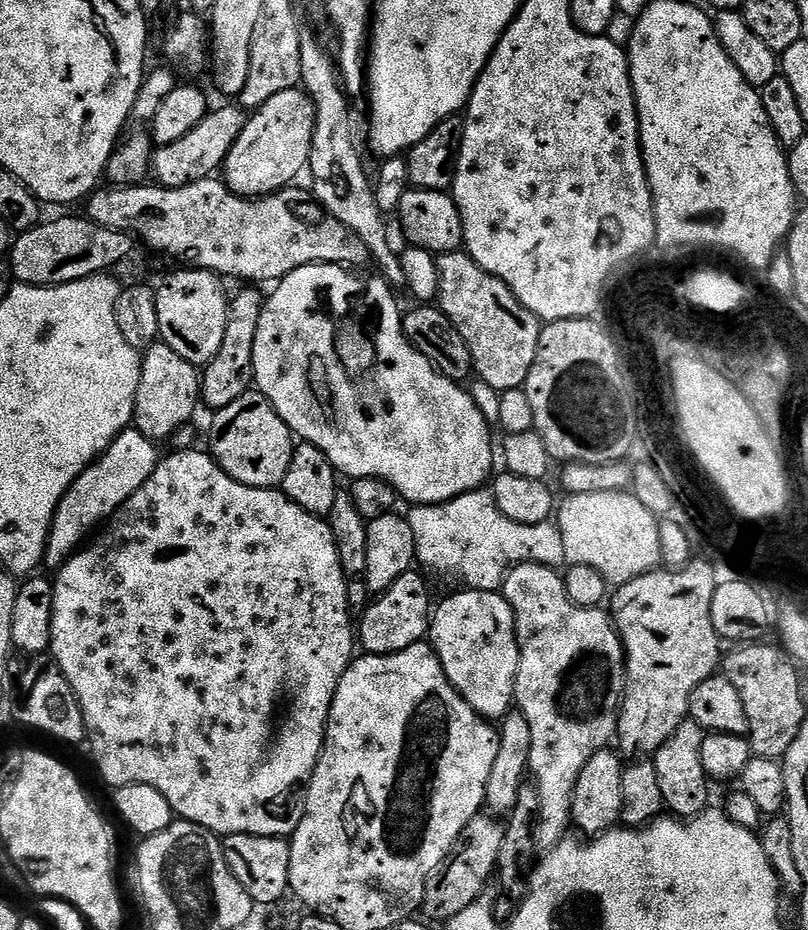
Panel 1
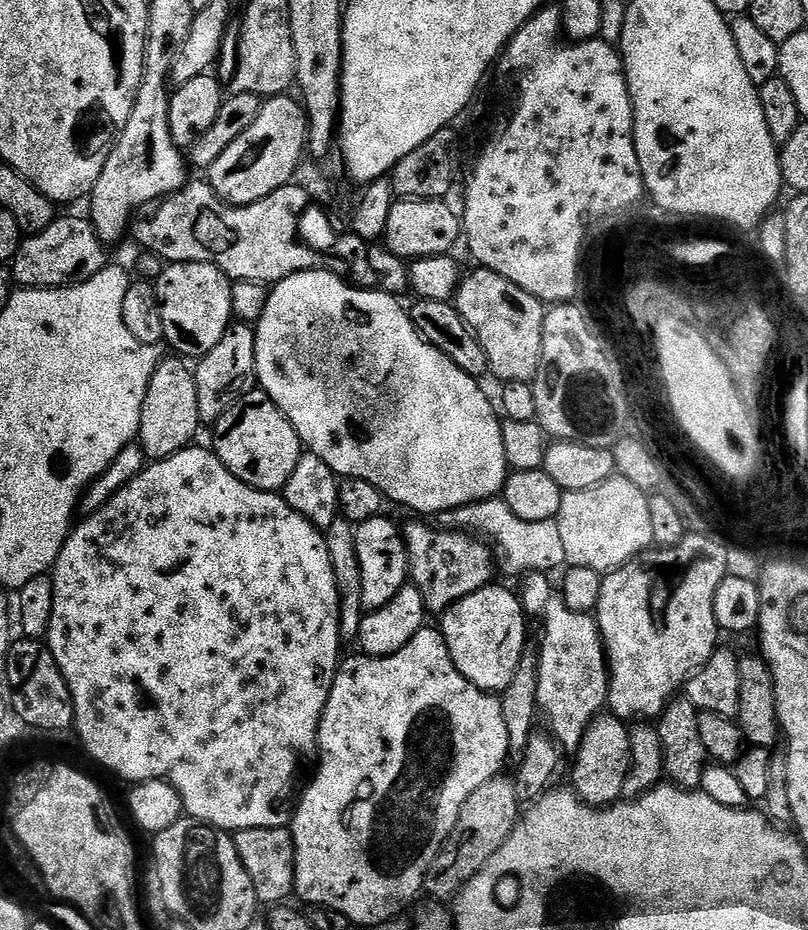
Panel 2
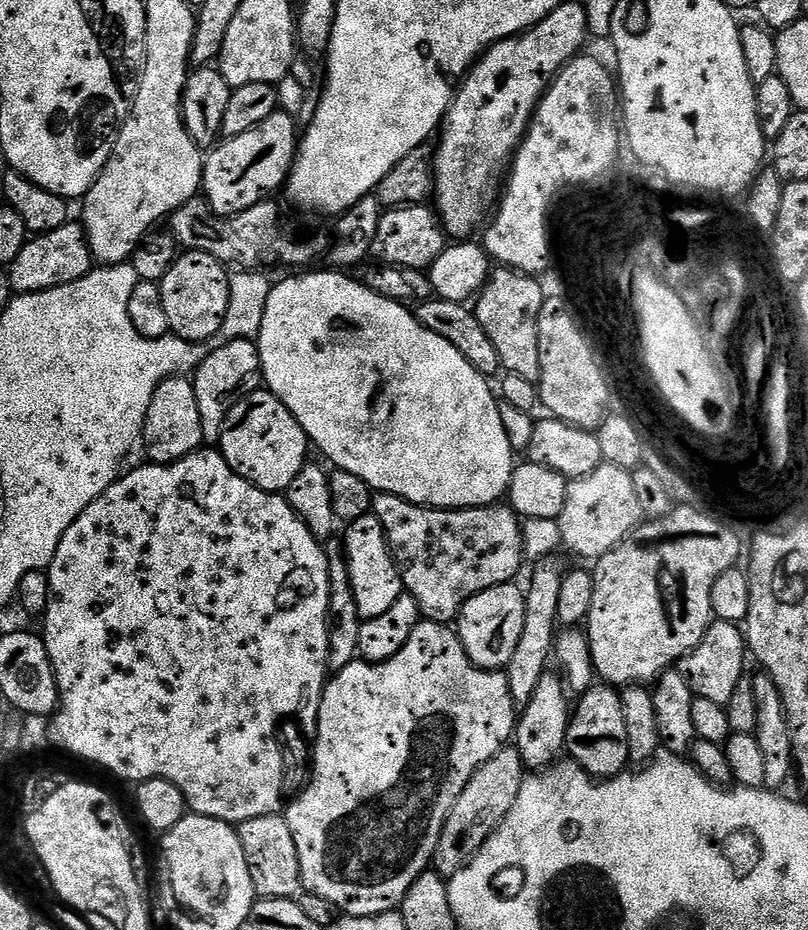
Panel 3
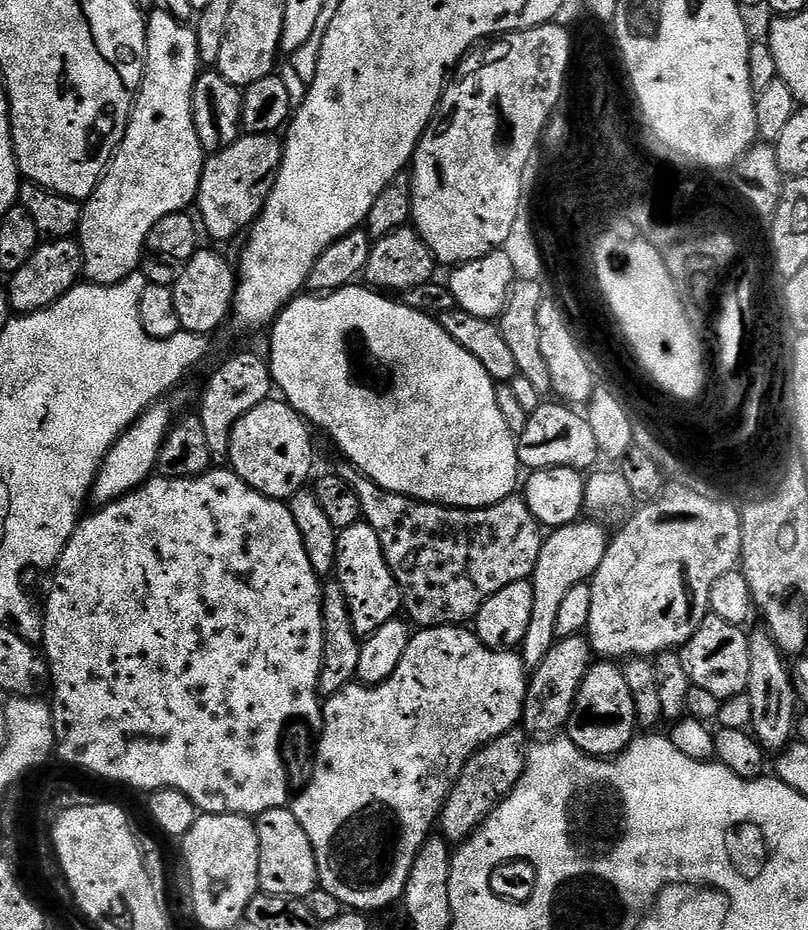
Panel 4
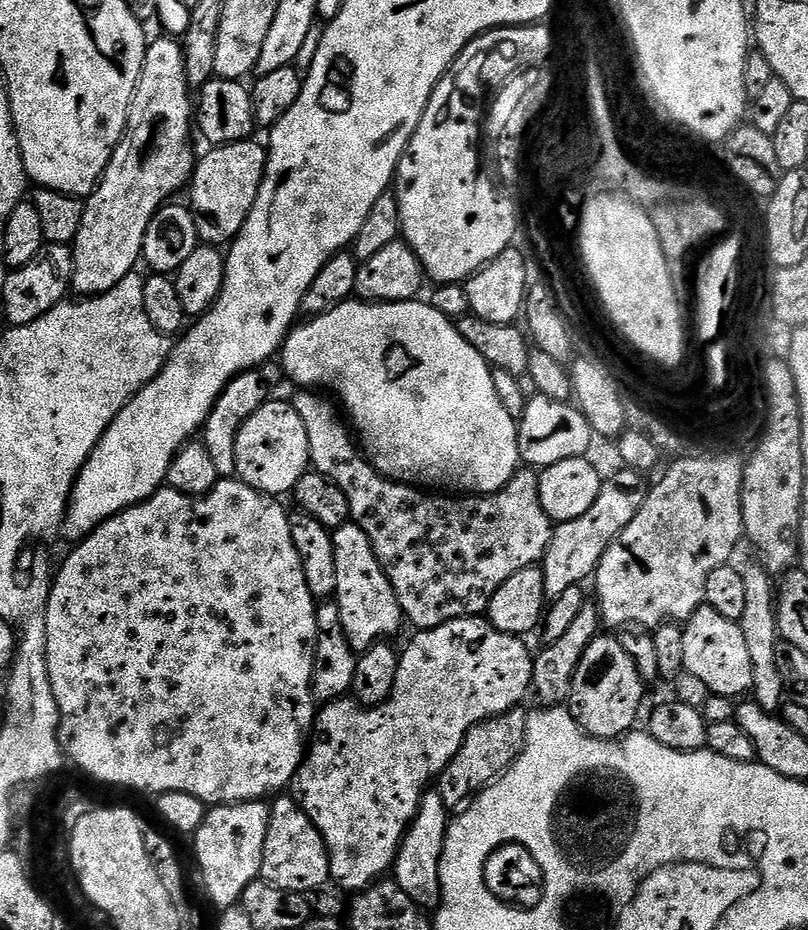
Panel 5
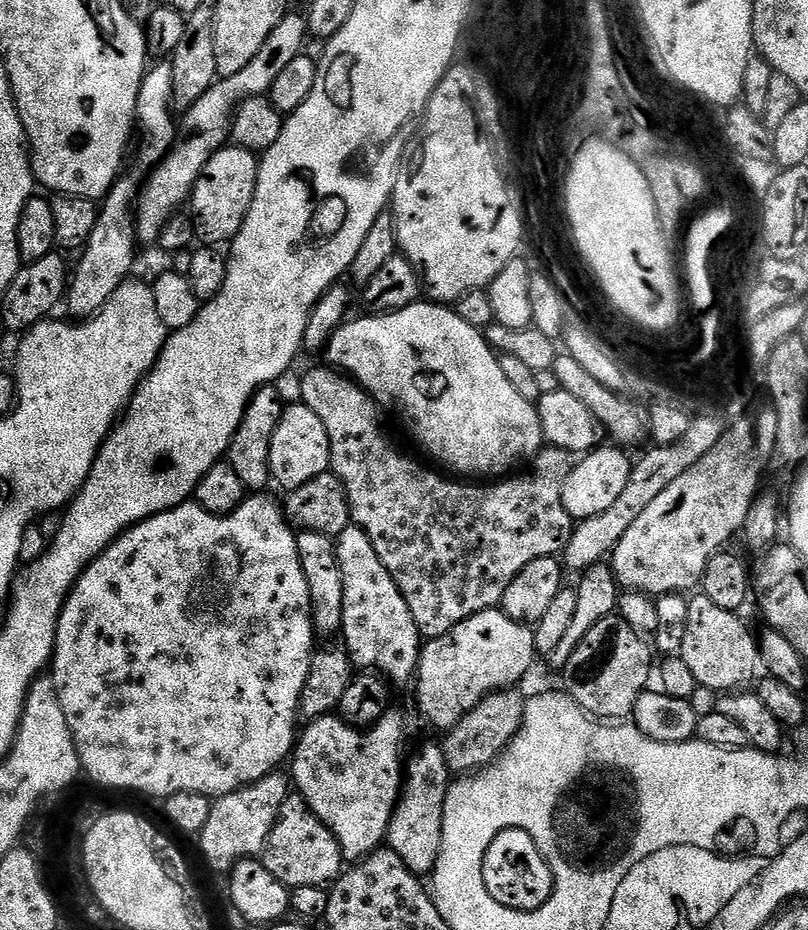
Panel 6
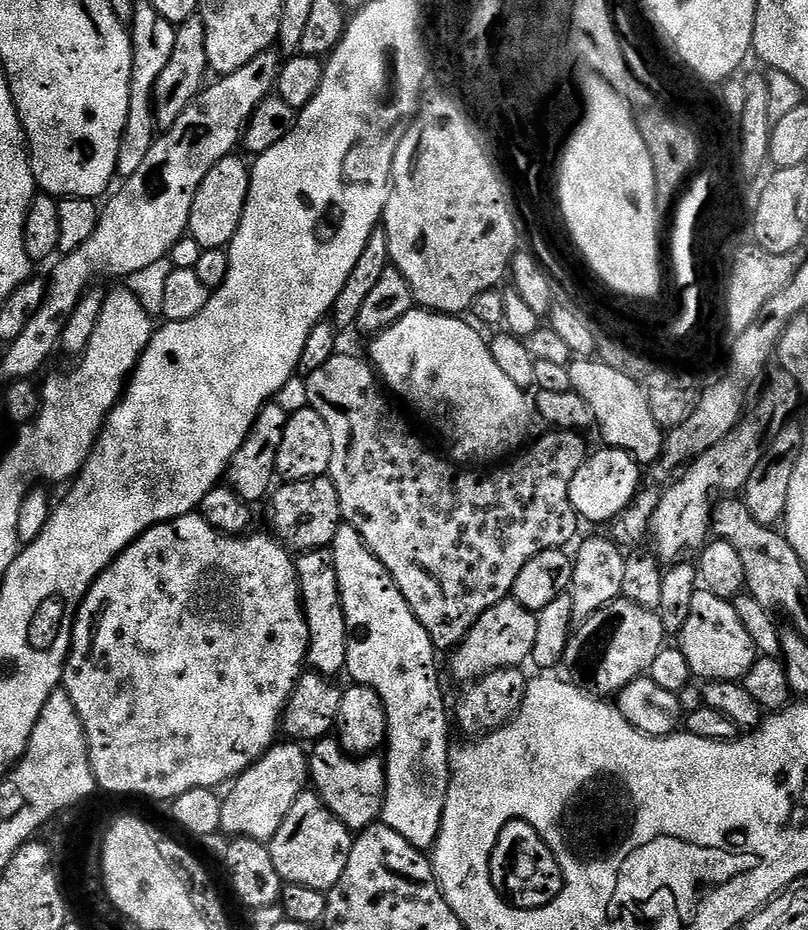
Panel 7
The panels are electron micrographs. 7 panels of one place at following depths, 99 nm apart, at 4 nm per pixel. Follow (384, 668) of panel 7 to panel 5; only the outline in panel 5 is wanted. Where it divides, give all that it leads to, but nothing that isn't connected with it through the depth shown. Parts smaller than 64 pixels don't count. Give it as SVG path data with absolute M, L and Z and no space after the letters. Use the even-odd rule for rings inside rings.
M354 523L343 524L332 532L334 566L338 569L338 586L334 603L342 618L342 630L350 646L358 654L367 652L375 644L387 641L405 623L404 611L370 546L370 538ZM439 791L424 793L418 814L413 818L404 841L400 844L400 855L394 865L394 882L421 908L432 910L440 903L440 863L442 850L446 846L446 834L450 823L450 810L442 802Z

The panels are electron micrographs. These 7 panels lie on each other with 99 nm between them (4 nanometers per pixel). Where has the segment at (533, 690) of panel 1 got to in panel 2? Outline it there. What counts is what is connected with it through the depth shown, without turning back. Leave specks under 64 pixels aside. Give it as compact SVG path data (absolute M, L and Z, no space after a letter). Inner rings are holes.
M543 572L525 575L524 589L519 589L518 595L525 613L529 617L537 616L544 627L544 637L538 647L539 711L548 719L547 727L561 749L575 750L580 747L588 727L607 709L608 654L595 615L570 610L560 596L559 587L548 580L551 579Z

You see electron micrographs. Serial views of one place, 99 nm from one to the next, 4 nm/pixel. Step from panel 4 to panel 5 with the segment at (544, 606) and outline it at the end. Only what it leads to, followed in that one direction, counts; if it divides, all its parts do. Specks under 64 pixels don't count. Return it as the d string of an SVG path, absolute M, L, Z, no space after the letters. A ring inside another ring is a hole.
M623 471L618 473L613 480L605 479L603 481L594 506L590 506L590 510L586 510L586 514L582 514L582 518L565 520L555 525L552 541L548 549L545 550L542 561L544 581L546 582L549 597L561 596L566 590L583 585L585 583L583 580L587 576L589 579L595 573L596 567L600 565L600 559L604 557L610 545L622 534L622 530L626 530L626 526L630 526L630 522L634 522L634 514L638 514L638 510L642 510L642 502L646 495L646 484L644 488L645 477L637 471Z

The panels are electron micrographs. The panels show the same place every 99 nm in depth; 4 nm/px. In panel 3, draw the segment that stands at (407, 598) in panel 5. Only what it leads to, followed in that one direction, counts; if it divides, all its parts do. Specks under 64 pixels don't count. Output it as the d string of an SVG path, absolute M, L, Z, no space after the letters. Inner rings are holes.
M384 494L379 497L374 514L386 530L388 544L392 547L392 557L396 559L396 565L402 574L405 593L418 602L421 617L433 620L436 624L451 625L470 597L482 594L482 590L490 590L494 586L513 583L520 567L526 564L522 520L511 506L455 510L427 508L404 500L401 496Z

